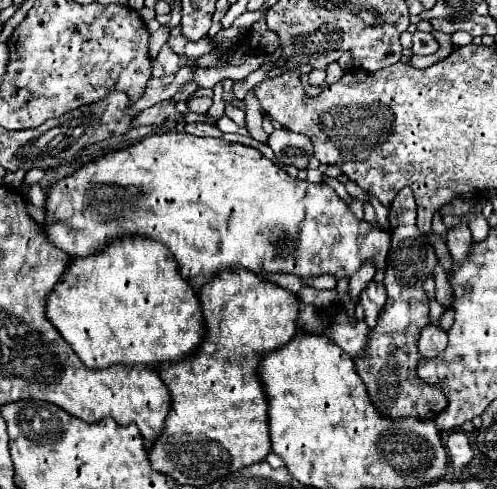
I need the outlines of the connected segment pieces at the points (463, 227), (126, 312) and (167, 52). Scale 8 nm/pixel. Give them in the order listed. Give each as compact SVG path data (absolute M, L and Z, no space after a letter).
M459 224L459 226L449 228L447 246L449 246L449 252L451 252L453 260L457 264L463 264L463 260L467 258L469 250L473 246L473 238L471 238L471 232L469 232L467 224Z
M127 236L127 238L119 238L117 242L111 242L103 252L99 254L91 254L87 258L73 258L71 266L65 270L63 278L59 280L59 284L53 288L53 292L47 298L47 318L51 320L51 324L59 330L59 334L65 338L65 342L69 342L69 346L75 350L75 354L81 358L81 362L91 368L91 370L105 370L109 366L149 366L149 368L157 368L165 362L181 362L187 360L193 350L199 348L199 342L203 342L203 334L207 332L203 326L203 310L199 310L199 296L195 294L195 290L191 288L191 284L187 284L185 278L181 278L179 274L179 266L173 258L173 254L167 250L167 246L151 240L151 238L139 238L139 236Z
M163 44L159 56L157 56L159 64L163 66L163 76L161 76L161 82L167 86L173 82L175 78L175 72L179 70L179 56L169 48L169 44Z

